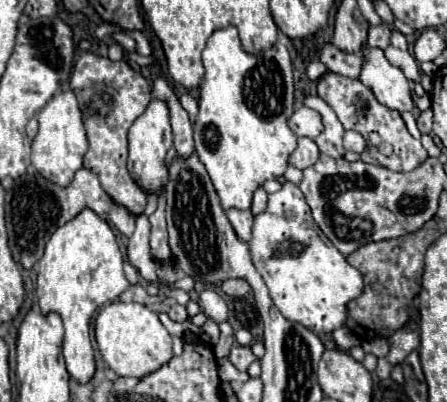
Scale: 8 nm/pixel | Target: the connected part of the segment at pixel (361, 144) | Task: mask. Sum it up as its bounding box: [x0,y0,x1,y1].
[343,131,365,153]

